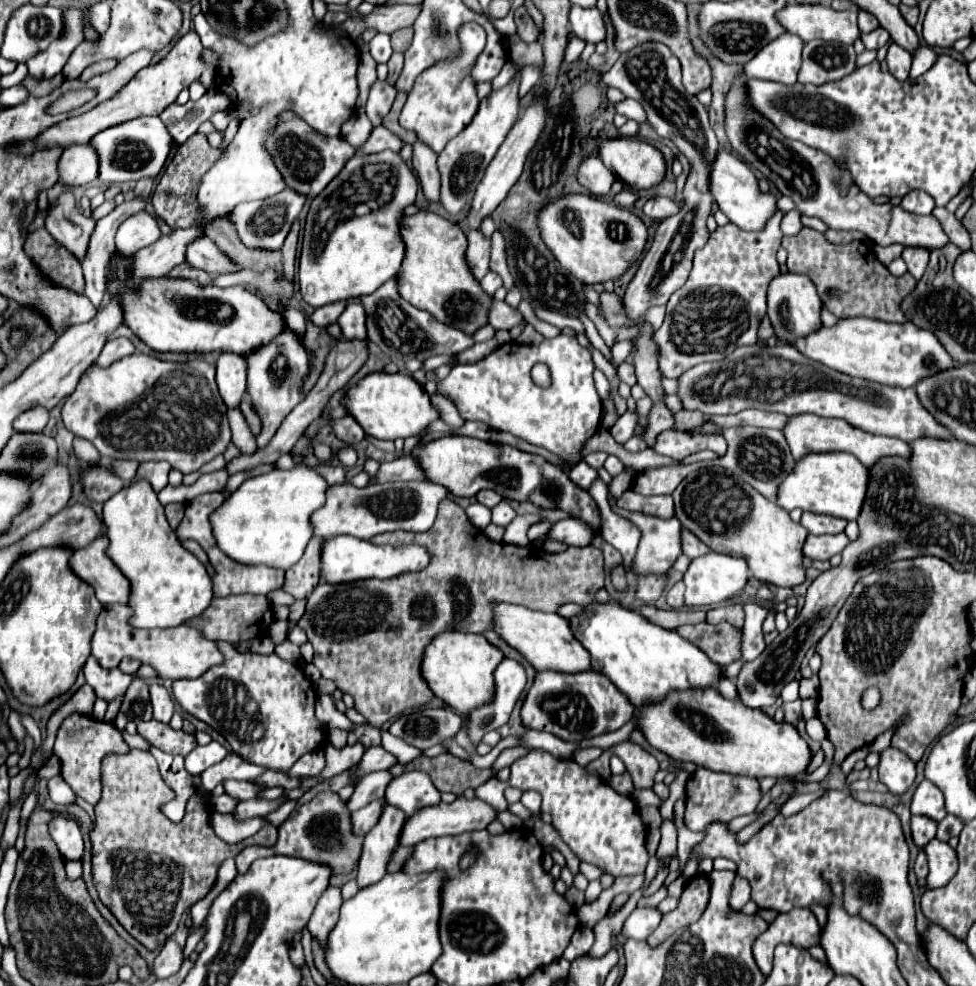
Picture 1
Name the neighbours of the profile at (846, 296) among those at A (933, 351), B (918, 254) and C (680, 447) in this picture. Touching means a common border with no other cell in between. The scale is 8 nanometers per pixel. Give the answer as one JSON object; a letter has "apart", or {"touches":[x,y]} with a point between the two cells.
{"A":{"touches":[873,318]},"B":{"touches":[912,275]},"C":"apart"}

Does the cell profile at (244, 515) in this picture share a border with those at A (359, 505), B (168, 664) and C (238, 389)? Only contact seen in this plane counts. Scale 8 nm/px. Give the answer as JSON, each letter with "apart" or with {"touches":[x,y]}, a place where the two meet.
{"A":{"touches":[317,510]},"B":"apart","C":"apart"}

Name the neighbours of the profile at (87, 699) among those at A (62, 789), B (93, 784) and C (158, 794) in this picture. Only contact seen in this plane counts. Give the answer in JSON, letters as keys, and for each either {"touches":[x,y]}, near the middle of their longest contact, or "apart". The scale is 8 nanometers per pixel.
{"A":"apart","B":{"touches":[62,723]},"C":"apart"}

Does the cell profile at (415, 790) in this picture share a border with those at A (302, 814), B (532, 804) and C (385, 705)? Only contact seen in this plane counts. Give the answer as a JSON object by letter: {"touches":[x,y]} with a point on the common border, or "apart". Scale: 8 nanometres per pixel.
{"A":"apart","B":"apart","C":"apart"}

